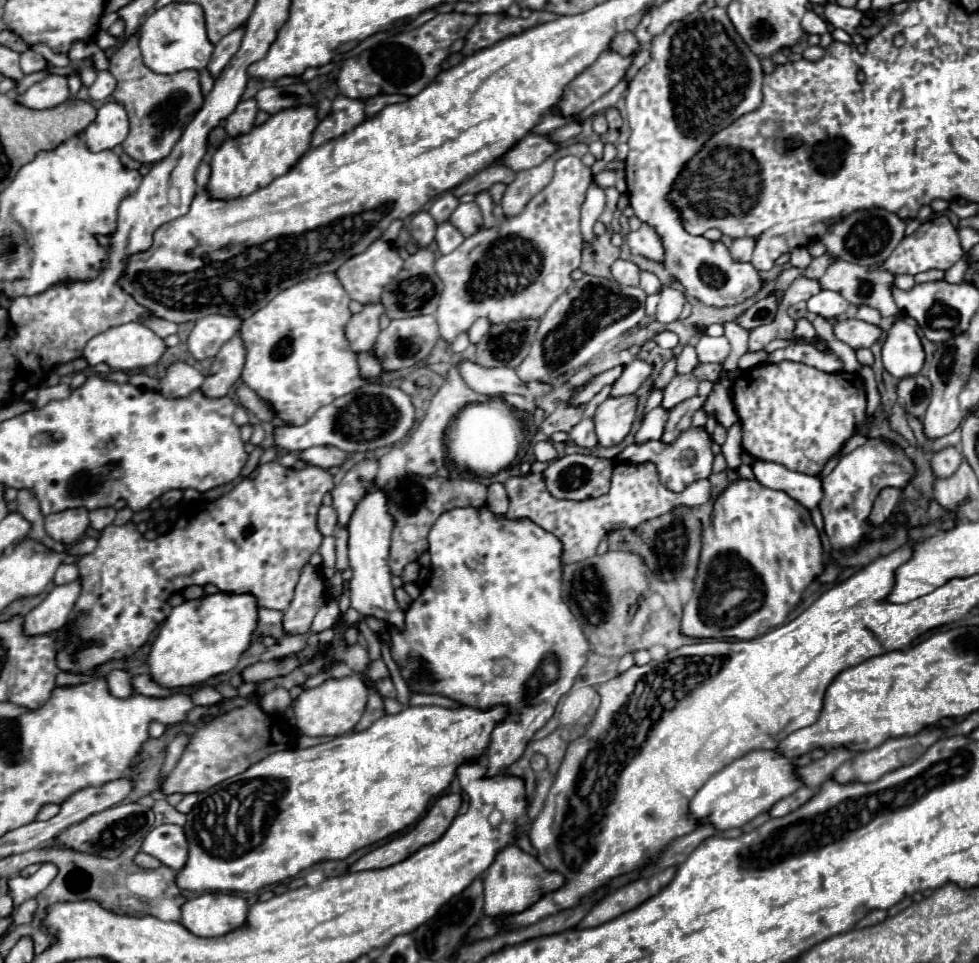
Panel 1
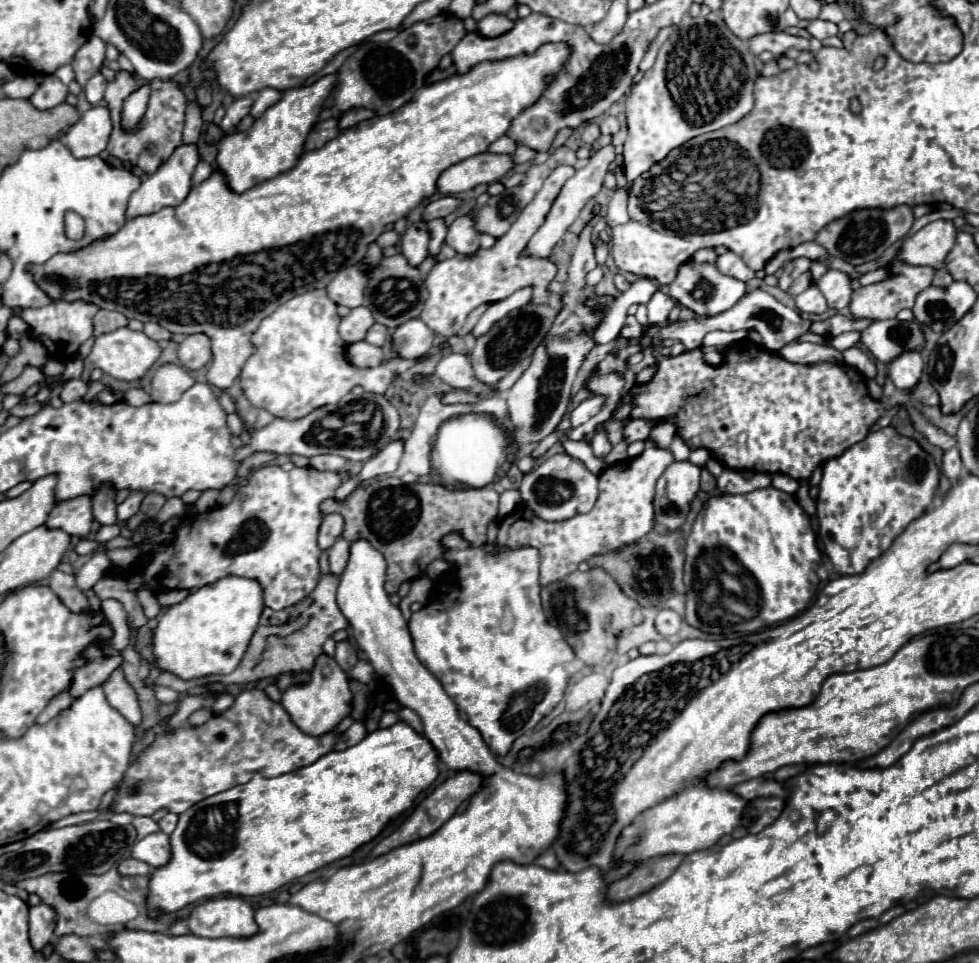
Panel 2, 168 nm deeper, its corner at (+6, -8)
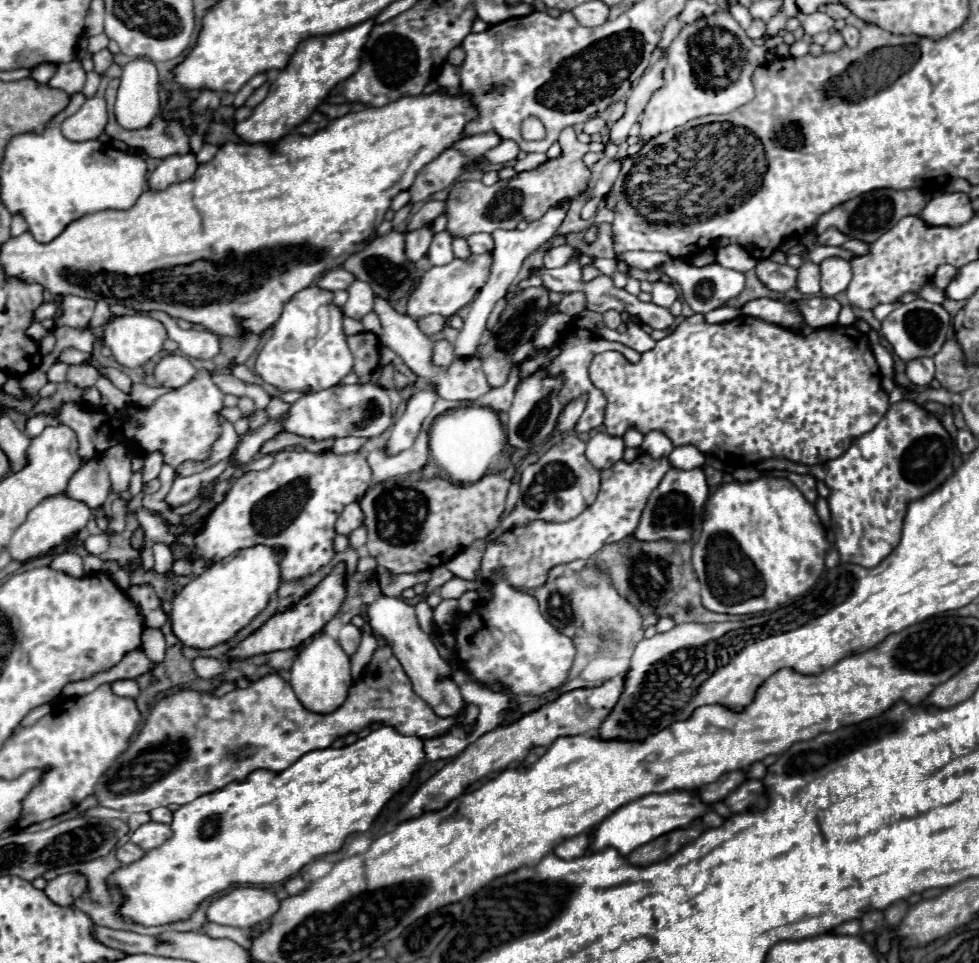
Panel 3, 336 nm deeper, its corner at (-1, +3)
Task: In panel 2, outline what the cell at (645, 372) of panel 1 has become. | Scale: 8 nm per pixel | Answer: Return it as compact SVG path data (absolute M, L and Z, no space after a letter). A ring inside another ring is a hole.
M589 397L585 401L581 401L573 411L571 411L571 427L579 427L581 423L589 421L603 405L601 397Z

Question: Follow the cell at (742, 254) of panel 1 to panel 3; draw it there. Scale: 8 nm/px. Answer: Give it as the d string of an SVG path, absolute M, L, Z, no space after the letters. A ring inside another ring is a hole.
M728 244L716 250L716 262L722 264L724 268L732 268L738 272L748 272L756 266L756 260L752 256L748 256L748 252L744 248L740 248L740 244Z

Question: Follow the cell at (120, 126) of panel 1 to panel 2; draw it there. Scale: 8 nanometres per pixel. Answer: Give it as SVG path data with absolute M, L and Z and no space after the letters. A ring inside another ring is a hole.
M93 107L85 111L79 121L61 137L73 157L93 157L99 155L109 141L111 119L107 107Z

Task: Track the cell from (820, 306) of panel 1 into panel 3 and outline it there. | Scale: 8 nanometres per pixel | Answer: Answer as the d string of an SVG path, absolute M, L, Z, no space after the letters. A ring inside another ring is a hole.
M810 260L798 268L798 290L804 296L820 294L820 268Z

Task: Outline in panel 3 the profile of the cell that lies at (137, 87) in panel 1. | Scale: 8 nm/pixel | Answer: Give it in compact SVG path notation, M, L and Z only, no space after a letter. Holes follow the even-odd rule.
M118 78L110 80L106 88L106 104L108 104L108 126L106 134L114 140L124 142L130 148L144 150L150 158L168 158L172 154L186 154L190 152L188 146L188 134L182 124L182 120L164 120L154 118L150 126L140 130L124 130L114 116L114 102L116 102L116 90L118 90Z

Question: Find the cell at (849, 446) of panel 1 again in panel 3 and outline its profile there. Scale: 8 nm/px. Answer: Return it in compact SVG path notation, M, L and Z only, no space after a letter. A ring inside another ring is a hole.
M924 356L924 358L916 358L906 362L906 376L914 386L928 386L934 378L934 360Z

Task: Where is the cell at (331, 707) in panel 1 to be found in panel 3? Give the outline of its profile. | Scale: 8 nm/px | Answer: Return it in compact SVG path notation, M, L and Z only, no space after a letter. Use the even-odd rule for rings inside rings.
M328 634L316 636L306 648L302 648L302 652L296 656L296 660L292 664L290 674L292 674L290 676L292 690L296 692L298 700L304 704L304 708L308 708L310 712L316 712L316 714L334 712L348 698L348 690L350 690L350 682L352 682L350 658L340 648L340 644L334 638L330 638Z

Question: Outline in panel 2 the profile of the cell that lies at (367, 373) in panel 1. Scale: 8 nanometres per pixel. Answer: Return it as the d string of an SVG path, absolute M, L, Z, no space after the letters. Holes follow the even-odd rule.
M357 341L347 347L347 359L355 367L377 367L383 363L383 351L367 341Z

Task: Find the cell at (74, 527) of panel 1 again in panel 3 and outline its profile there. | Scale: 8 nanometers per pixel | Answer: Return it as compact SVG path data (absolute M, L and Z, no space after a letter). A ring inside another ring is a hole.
M90 460L86 462L68 482L66 496L72 500L84 502L88 508L100 508L110 494L110 478L104 468L104 462Z

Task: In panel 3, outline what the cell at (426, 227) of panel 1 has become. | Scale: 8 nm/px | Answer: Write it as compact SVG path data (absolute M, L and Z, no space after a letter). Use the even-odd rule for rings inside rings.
M432 226L418 228L418 230L408 232L406 234L406 256L408 256L408 260L418 262L422 256L426 256L432 238L434 238Z

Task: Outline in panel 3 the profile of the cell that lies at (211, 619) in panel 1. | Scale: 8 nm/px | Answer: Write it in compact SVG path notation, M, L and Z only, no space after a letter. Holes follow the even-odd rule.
M254 546L238 550L238 556L220 560L196 576L172 602L170 622L174 636L186 648L208 650L218 644L230 642L236 632L248 626L266 606L270 596L280 586L278 552L268 546Z

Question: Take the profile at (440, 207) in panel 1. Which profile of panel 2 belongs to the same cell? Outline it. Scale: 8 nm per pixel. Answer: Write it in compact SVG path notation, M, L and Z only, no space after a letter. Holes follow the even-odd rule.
M433 219L427 223L427 229L429 229L429 235L431 235L431 241L429 241L429 257L437 257L441 245L445 243L445 235L447 235L447 225L443 219Z

